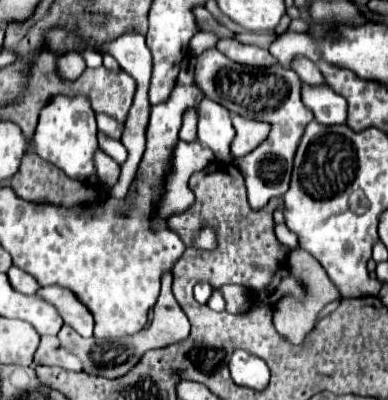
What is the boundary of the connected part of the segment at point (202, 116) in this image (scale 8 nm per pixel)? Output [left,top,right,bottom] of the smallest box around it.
[198,100,234,162]

